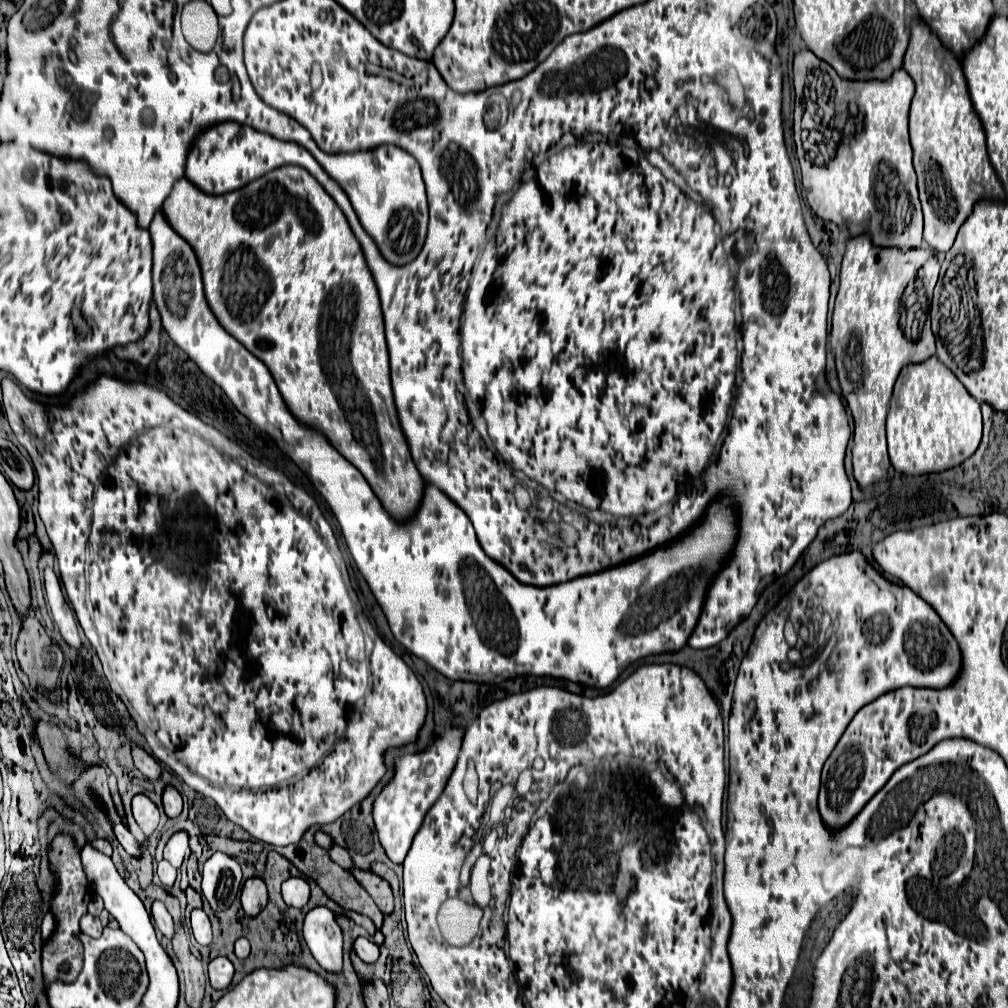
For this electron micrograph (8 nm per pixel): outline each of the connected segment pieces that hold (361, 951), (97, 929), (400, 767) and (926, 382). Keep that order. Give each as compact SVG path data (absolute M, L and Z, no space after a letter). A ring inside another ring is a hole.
M357 938L355 942L357 942L357 946L355 946L357 956L359 956L365 964L377 962L377 958L379 958L379 946L375 946L369 938Z
M85 914L81 918L81 932L87 934L87 936L91 936L91 938L99 938L101 932L103 932L103 926L101 926L99 918L95 918L91 914Z
M447 728L423 752L395 756L393 778L381 788L371 810L379 844L383 846L387 858L393 864L403 864L411 848L411 840L419 832L429 808L443 794L443 786L447 786L447 780L451 778L451 772L455 770L455 760L459 758L463 736L465 736L463 728Z
M937 356L901 370L887 414L889 458L897 472L911 476L943 472L967 460L977 450L979 442L979 402Z

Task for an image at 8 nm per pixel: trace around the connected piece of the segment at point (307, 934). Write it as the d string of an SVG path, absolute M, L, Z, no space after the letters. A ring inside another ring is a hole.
M317 906L305 914L303 938L313 954L313 958L329 972L341 972L341 952L343 952L343 932L335 920L335 914Z

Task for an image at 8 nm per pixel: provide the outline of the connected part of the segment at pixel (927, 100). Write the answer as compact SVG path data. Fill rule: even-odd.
M913 18L911 22L911 38L903 68L915 82L915 96L909 110L909 134L919 200L925 216L923 238L937 254L945 254L953 246L959 226L971 214L973 204L981 198L1003 200L1005 192L989 162L985 132L973 110L961 62L921 18Z

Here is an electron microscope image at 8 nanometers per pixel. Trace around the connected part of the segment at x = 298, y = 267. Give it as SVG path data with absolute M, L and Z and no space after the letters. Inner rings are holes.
M281 166L257 180L253 180L251 184L229 192L229 194L221 194L221 196L213 196L213 194L205 194L201 192L195 184L191 184L187 178L181 178L175 182L171 194L167 196L167 200L163 202L161 208L163 216L167 218L167 222L171 224L171 228L189 242L189 246L195 250L199 266L201 266L201 274L203 274L203 286L205 286L205 298L209 302L209 308L213 310L213 314L217 316L219 324L237 340L241 342L253 356L257 356L273 374L273 380L289 408L289 412L293 412L293 416L307 428L313 428L317 432L323 432L323 436L331 442L331 446L335 446L339 450L341 456L345 456L345 460L349 460L369 482L369 486L373 488L375 496L381 500L383 508L391 514L393 520L397 522L405 522L409 518L415 516L423 492L425 492L425 482L419 474L419 470L415 468L415 462L411 460L411 452L409 452L409 444L403 436L399 418L397 418L397 410L395 410L395 402L393 402L393 392L391 392L390 364L389 354L387 354L387 344L385 344L385 332L383 332L383 316L381 316L381 306L379 306L379 296L377 296L377 288L373 282L373 276L365 264L365 256L361 252L361 246L355 238L355 234L349 228L349 222L345 218L345 214L337 208L335 200L321 188L321 184L301 166Z

